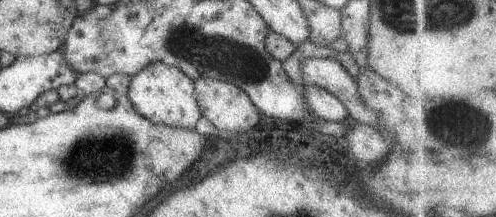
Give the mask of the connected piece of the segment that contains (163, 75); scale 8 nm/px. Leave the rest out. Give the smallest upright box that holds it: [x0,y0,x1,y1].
[127,63,202,130]

